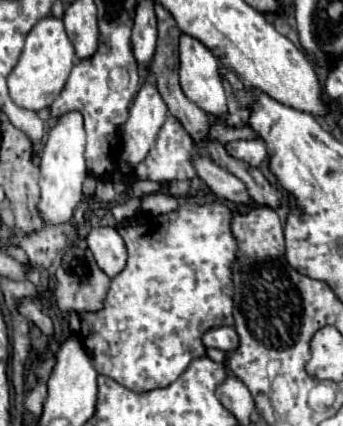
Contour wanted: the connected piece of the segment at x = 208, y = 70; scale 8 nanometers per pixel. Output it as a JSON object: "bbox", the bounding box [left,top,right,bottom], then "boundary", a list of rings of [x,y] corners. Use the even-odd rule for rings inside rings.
{"bbox":[180,35,228,117],"boundary":[[[180,35],[180,87],[184,91],[184,95],[196,103],[200,109],[204,109],[208,115],[220,117],[228,113],[226,107],[226,91],[222,85],[222,77],[220,77],[220,61],[216,59],[216,55],[204,47],[198,39],[190,37],[190,35]]]}

